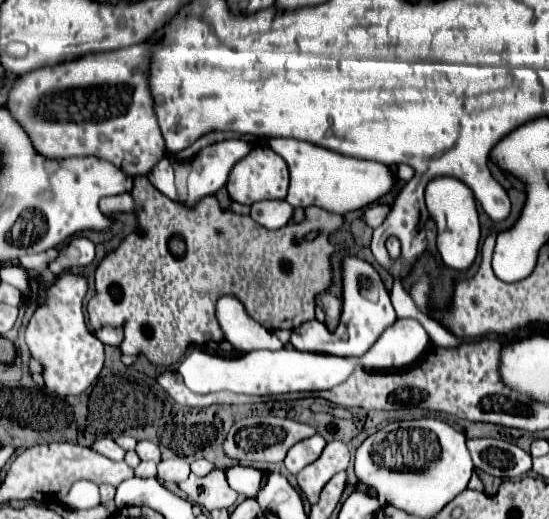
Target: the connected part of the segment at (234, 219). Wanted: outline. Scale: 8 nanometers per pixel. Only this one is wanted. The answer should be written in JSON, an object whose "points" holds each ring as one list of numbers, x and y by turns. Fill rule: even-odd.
{"points":[[136,177,134,179,132,197,134,197,136,205,140,207,136,211,136,215,138,215,138,223,140,223,142,233,140,235,136,235,136,233,128,235,122,241,122,245,116,251,112,251,110,255,106,255,102,259,102,263,98,265,98,269,96,269,96,295,88,301,88,315,90,315,92,329,98,329,100,325,122,325,122,329,124,329,124,345,120,345,120,351,124,355,144,355,154,365,174,365,174,363,178,363,184,357,184,353,188,351,188,347,192,347,196,343,198,345,206,345,208,341,214,341,214,343,224,341,224,333,222,333,222,329,218,325,218,319,216,319,216,301,222,295,234,295,236,299,240,299,240,303,246,307,246,313,254,321,258,321,260,325,264,325,268,331,276,331,276,329,298,329,306,321,306,317,308,317,308,321,312,321,314,319,314,299,316,299,316,295,322,293,322,291,326,291,332,285,330,255,336,253,336,251,342,251,346,247,346,245,332,245,328,241,328,237,342,227,344,217,342,215,332,215,332,213,322,211,318,207,304,209,304,223,288,223,288,225,284,225,284,227,280,227,276,231,268,231,262,225,256,225,256,221,252,221,250,217,236,215,236,213,230,213,230,211,222,211,218,207,216,197,206,197,194,209,188,209,188,207,184,207,184,205,180,205,180,203,164,197,160,191,156,191,146,177],[312,231,318,231,318,237,314,237,312,241,306,241,304,235,308,235],[110,289,118,289,120,291,120,299,114,299,110,295]]}

